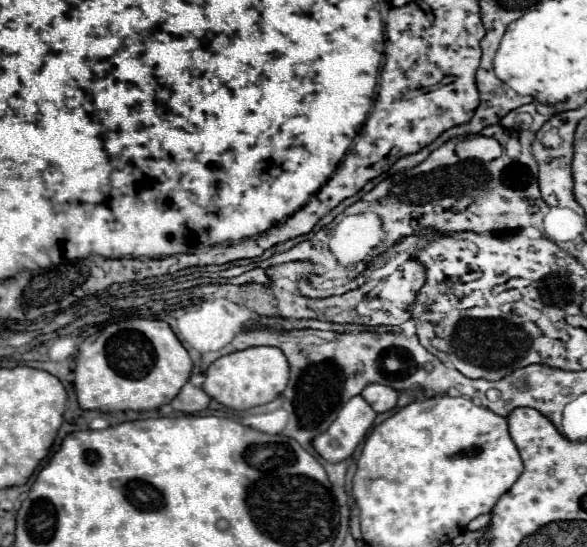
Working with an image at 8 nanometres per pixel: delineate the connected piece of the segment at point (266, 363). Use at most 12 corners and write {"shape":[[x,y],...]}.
{"shape":[[242,349],[206,369],[202,389],[230,409],[274,401],[286,389],[286,355]]}

